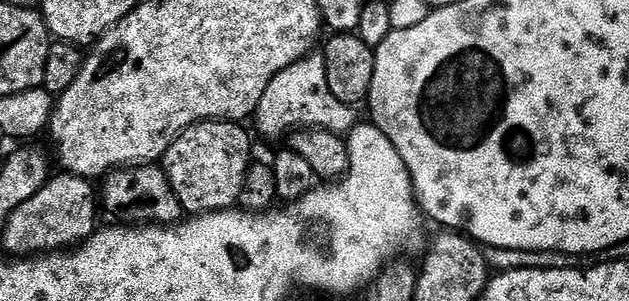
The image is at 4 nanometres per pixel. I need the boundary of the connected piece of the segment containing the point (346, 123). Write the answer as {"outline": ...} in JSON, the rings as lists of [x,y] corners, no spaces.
{"outline":[[[312,52],[298,63],[286,67],[270,81],[266,92],[259,100],[254,122],[266,137],[285,136],[297,128],[326,129],[332,133],[346,135],[355,128],[358,118],[351,106],[336,99],[326,80],[326,63],[323,54]]]}

